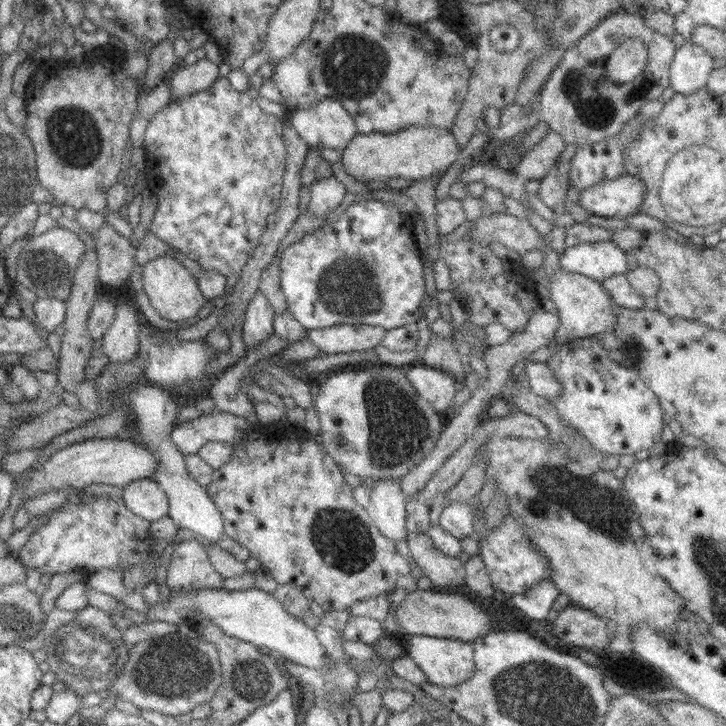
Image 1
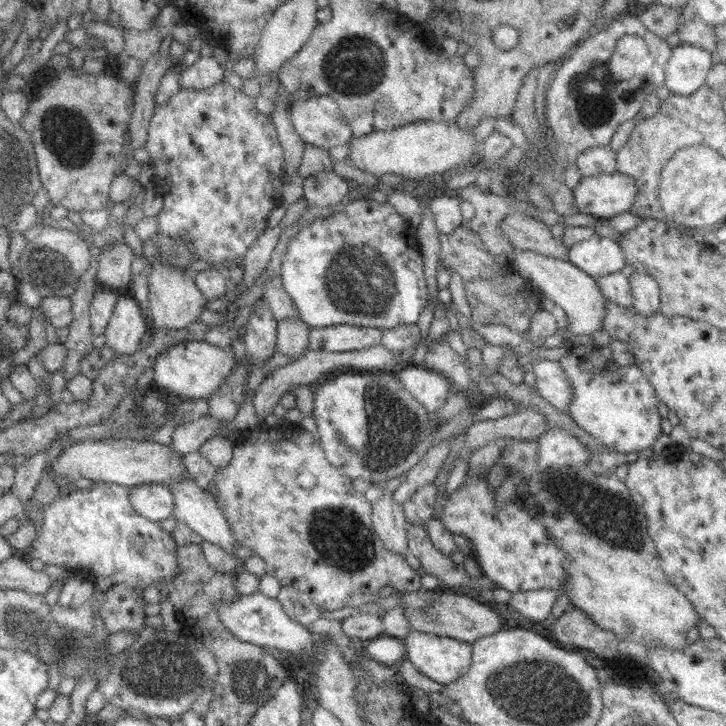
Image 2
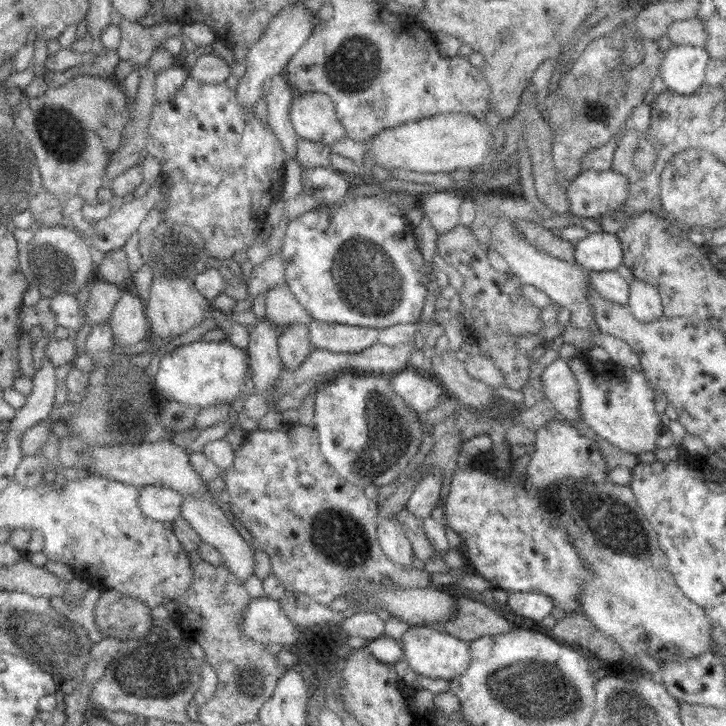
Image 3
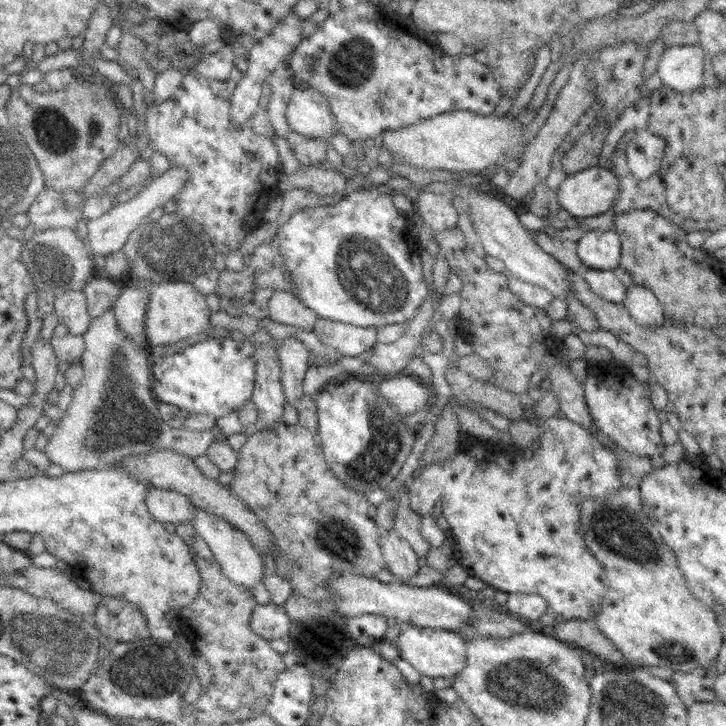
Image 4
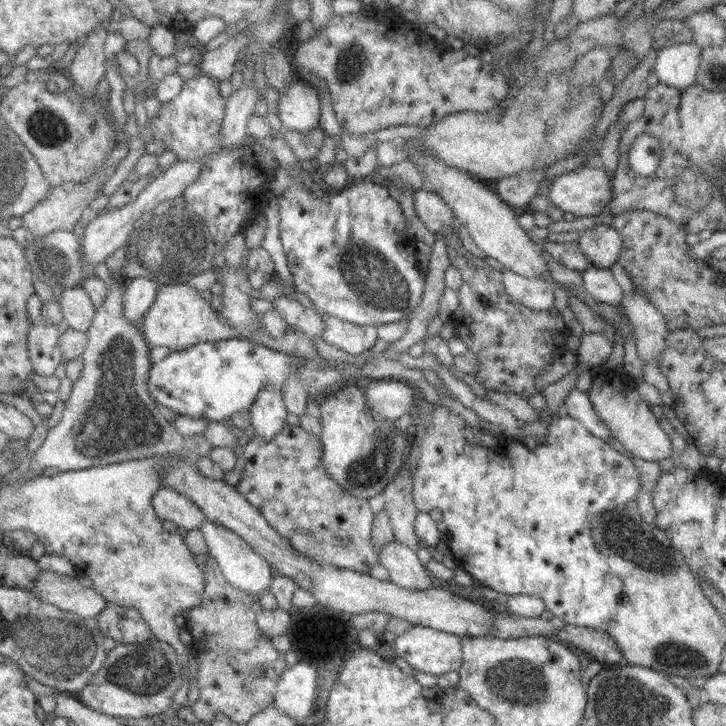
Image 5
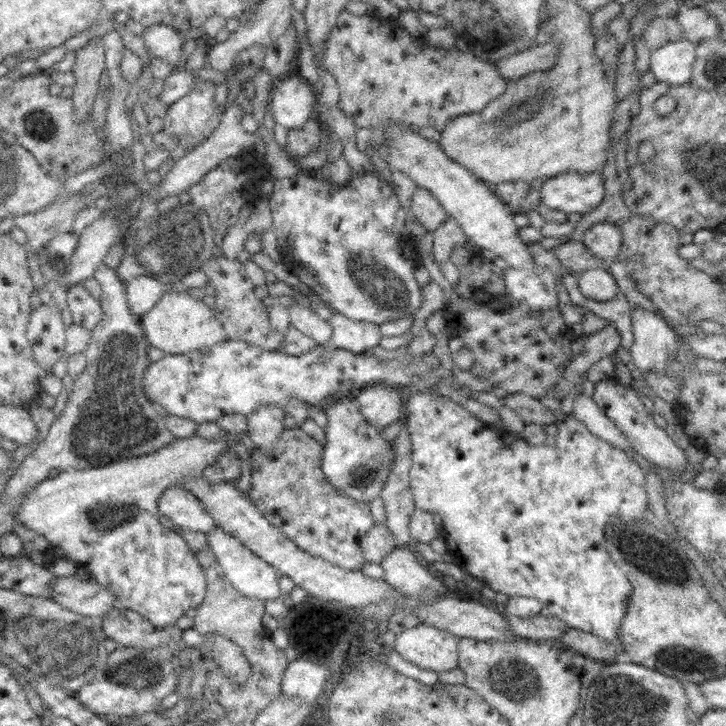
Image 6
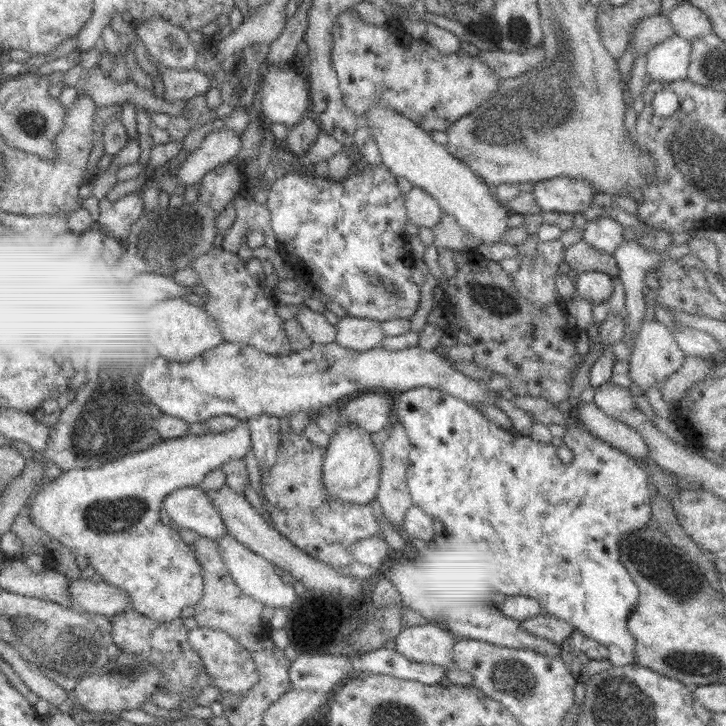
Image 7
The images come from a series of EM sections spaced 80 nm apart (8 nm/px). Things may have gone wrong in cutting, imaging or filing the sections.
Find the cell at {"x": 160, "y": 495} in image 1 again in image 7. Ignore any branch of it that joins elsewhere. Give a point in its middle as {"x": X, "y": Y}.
{"x": 189, "y": 508}

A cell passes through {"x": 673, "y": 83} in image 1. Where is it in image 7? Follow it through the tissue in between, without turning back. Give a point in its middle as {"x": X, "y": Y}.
{"x": 668, "y": 62}

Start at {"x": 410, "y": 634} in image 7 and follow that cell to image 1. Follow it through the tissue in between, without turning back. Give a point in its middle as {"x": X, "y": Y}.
{"x": 447, "y": 663}

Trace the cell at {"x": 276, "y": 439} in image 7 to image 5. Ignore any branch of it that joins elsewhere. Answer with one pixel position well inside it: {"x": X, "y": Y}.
{"x": 267, "y": 415}

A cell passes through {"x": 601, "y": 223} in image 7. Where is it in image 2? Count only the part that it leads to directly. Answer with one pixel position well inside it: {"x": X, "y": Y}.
{"x": 598, "y": 257}

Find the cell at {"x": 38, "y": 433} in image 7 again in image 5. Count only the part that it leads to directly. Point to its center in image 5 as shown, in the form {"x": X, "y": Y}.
{"x": 16, "y": 427}

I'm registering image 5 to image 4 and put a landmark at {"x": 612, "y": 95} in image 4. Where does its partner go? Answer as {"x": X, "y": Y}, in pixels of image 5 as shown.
{"x": 612, "y": 95}

